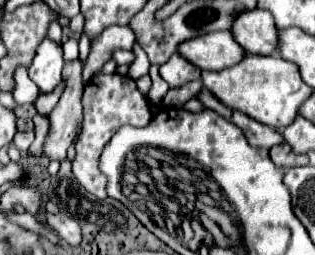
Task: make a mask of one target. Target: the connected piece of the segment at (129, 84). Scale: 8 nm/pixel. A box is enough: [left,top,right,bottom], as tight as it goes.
[73,74,151,198]

